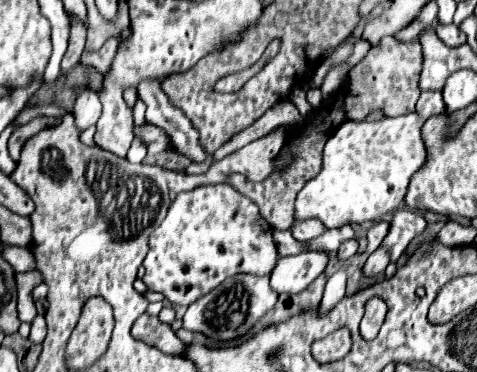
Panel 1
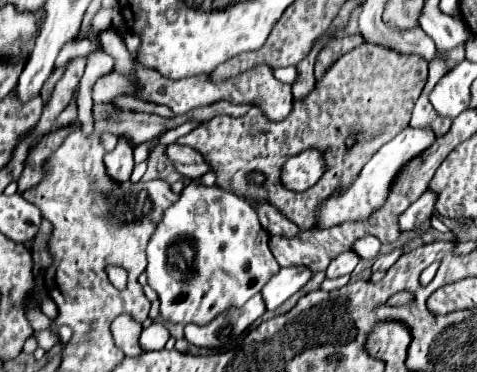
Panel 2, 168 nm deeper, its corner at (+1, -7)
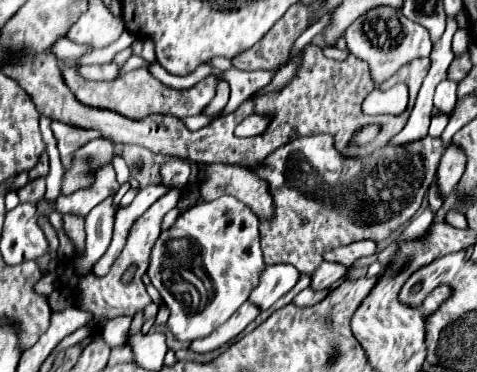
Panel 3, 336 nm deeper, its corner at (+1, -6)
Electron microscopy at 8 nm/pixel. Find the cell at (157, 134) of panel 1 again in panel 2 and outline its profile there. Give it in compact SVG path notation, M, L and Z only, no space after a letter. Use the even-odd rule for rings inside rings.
M363 43L333 63L323 81L317 83L315 91L303 101L295 101L293 111L285 121L269 121L257 107L251 107L243 117L217 115L211 121L197 125L191 133L179 137L177 143L167 145L165 155L173 167L189 179L205 175L213 167L217 173L217 187L243 197L251 205L259 205L257 215L269 235L297 237L301 229L315 227L317 205L339 185L351 183L361 171L363 163L371 159L371 153L375 153L381 145L391 141L399 131L403 131L403 127L409 125L411 111L425 83L427 61L423 57L405 55L383 45ZM353 135L357 141L351 149L347 149L345 141ZM307 149L317 149L323 155L323 177L307 191L289 191L279 179L283 163L291 155L299 155L299 151ZM249 171L263 171L267 175L265 185L251 185L245 179ZM261 203L269 205L261 207Z

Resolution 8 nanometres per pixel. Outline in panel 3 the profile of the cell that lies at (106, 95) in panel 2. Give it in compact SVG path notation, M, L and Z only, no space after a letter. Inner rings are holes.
M59 62L59 70L63 74L63 80L67 82L69 90L75 94L75 98L91 108L101 108L101 110L111 110L119 112L125 118L139 120L145 118L147 114L169 114L177 118L187 118L187 116L197 116L205 110L205 106L213 100L215 96L215 86L217 86L217 76L209 74L205 80L195 84L191 90L173 90L159 80L151 76L149 70L139 68L133 72L127 72L123 78L117 78L113 82L89 82L79 74L77 64L67 64Z

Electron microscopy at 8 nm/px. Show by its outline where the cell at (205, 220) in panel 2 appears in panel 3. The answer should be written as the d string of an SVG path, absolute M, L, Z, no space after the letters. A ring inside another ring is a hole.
M221 196L213 202L195 204L159 236L147 276L171 312L169 330L177 340L189 344L227 322L249 298L263 270L257 214L237 198Z

